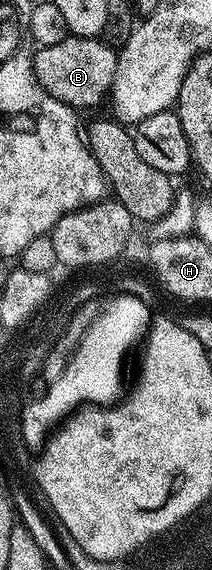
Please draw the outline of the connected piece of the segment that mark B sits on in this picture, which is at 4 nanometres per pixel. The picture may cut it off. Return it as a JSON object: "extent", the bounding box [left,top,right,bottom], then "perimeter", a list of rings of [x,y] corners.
{"extent":[33,34,117,110],"perimeter":[[[71,34],[63,42],[55,42],[55,46],[38,47],[33,53],[33,65],[43,90],[74,110],[97,108],[104,100],[106,103],[113,90],[117,52],[103,41],[101,38]]]}

